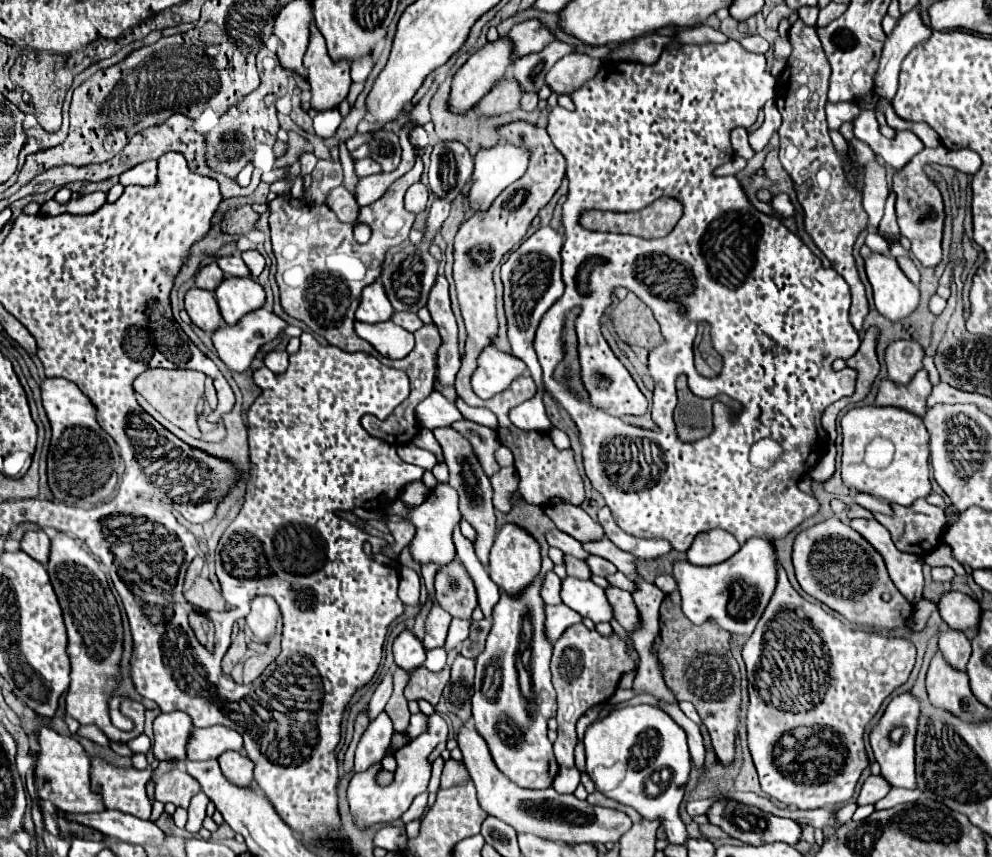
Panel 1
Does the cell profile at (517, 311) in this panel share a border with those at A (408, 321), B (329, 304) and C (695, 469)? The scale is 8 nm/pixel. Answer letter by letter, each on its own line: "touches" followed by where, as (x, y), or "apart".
A: apart
B: apart
C: touches (561, 278)

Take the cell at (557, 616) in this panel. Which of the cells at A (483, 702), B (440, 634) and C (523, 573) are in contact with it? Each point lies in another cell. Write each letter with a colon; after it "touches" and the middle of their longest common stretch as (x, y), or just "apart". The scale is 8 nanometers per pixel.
A: touches (544, 626)
B: apart
C: apart

